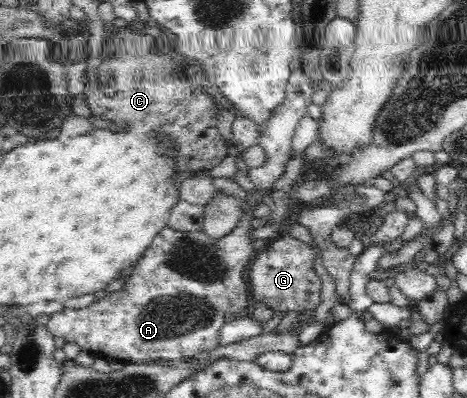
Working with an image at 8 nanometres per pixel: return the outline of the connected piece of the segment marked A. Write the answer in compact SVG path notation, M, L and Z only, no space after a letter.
M298 55L292 61L292 76L290 76L288 80L288 86L286 87L286 102L280 106L280 108L276 108L273 110L272 116L262 124L259 124L259 130L262 130L262 134L259 137L259 144L262 149L264 149L264 153L266 154L266 161L259 168L250 168L246 173L248 178L252 181L253 190L246 191L246 198L242 200L241 203L241 212L240 218L234 226L234 230L230 230L227 234L224 234L222 238L211 238L208 236L208 233L203 230L198 230L194 232L184 232L174 230L173 228L164 227L155 237L154 240L150 243L150 246L142 253L142 256L136 261L134 265L134 269L132 270L130 276L124 279L124 284L120 290L114 293L106 293L106 296L102 300L96 300L92 302L90 306L86 306L80 309L73 309L64 307L60 312L53 313L49 315L49 320L47 324L47 329L50 331L50 334L54 336L62 336L65 338L66 342L76 342L78 346L80 346L81 350L90 351L92 354L100 356L100 358L104 358L112 361L119 361L123 364L144 364L150 362L159 362L160 360L172 360L174 362L181 362L184 360L188 360L192 357L195 357L201 352L208 352L213 349L217 349L221 345L219 344L219 334L220 328L224 326L224 316L226 314L237 314L244 315L244 310L249 306L248 297L249 297L249 285L247 281L247 277L245 276L246 268L249 267L250 260L253 259L253 256L256 255L256 250L254 249L252 242L254 240L253 232L255 231L255 227L252 226L251 221L256 217L254 212L257 208L263 203L263 200L266 196L271 196L271 189L274 186L274 183L285 174L287 164L292 159L291 150L292 150L292 137L294 136L296 126L300 122L300 118L307 114L308 106L312 103L312 95L316 90L316 85L314 85L314 81L308 78L308 76L304 75L304 70L302 69L302 62L300 62L300 58Z

